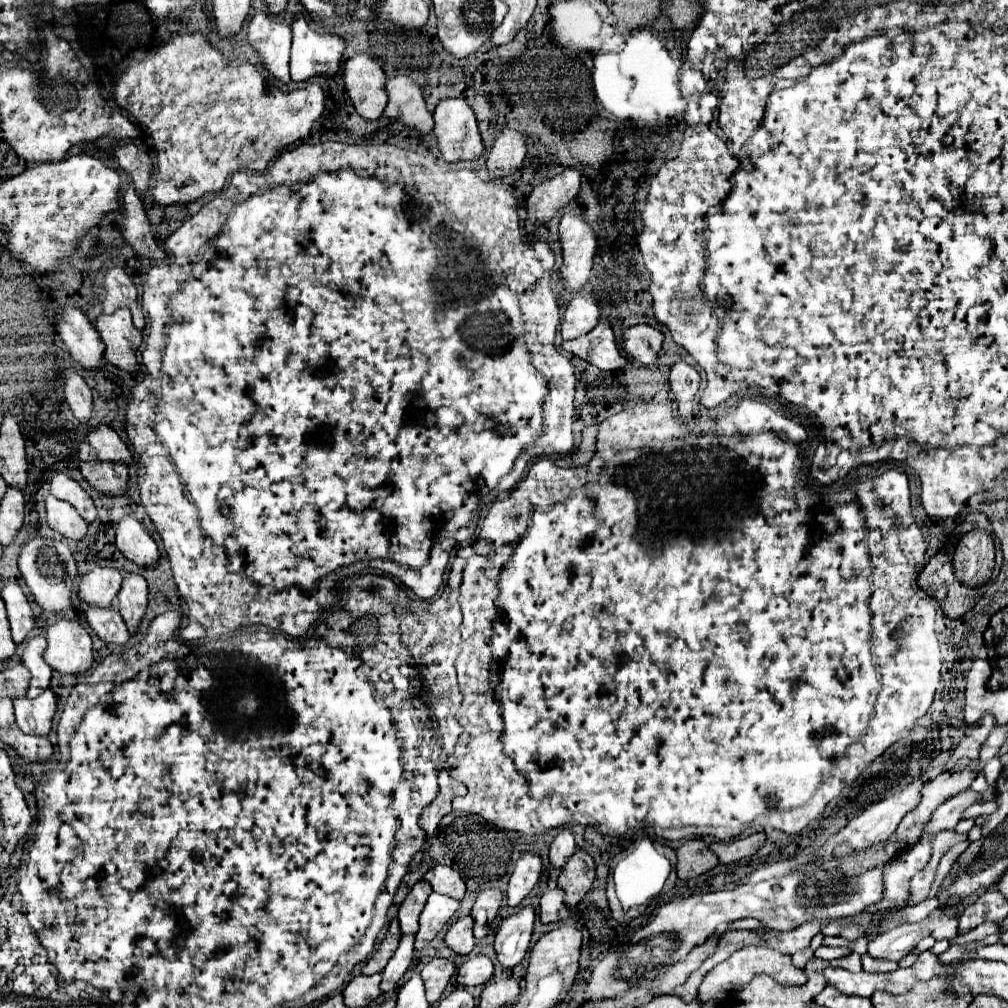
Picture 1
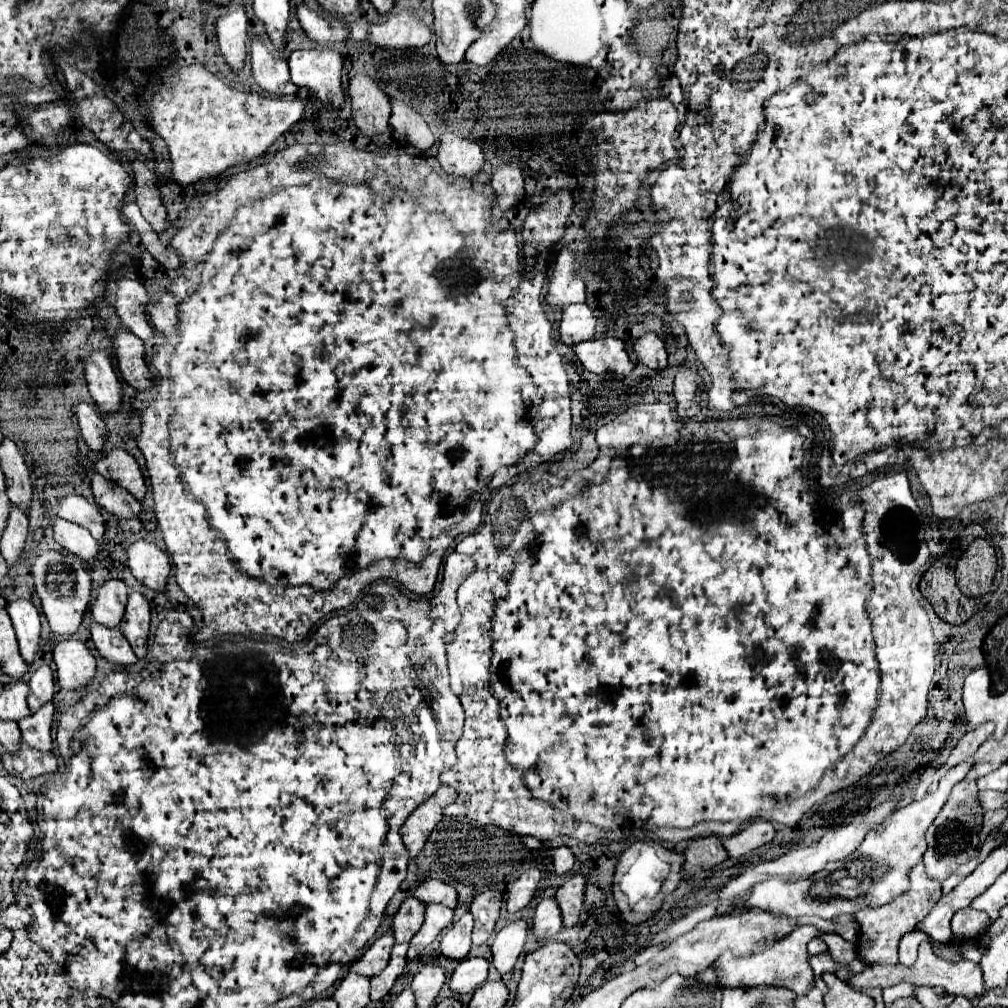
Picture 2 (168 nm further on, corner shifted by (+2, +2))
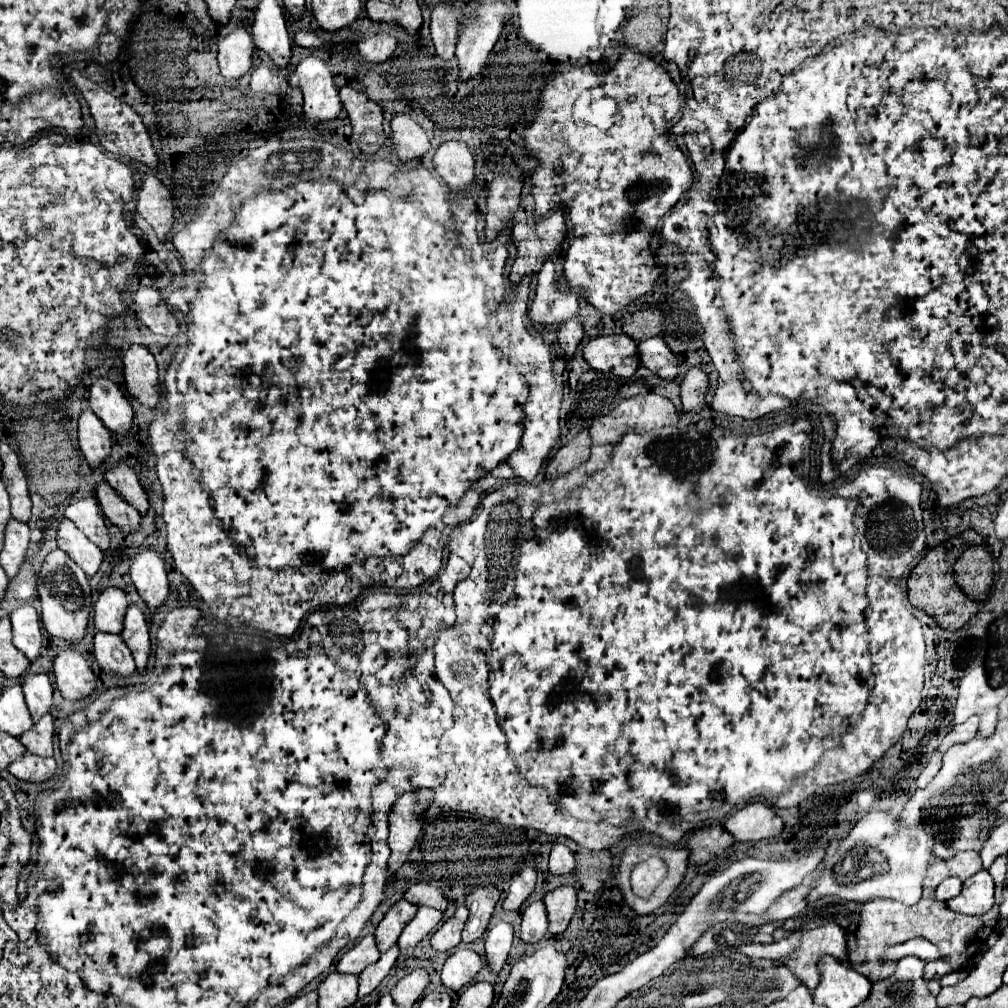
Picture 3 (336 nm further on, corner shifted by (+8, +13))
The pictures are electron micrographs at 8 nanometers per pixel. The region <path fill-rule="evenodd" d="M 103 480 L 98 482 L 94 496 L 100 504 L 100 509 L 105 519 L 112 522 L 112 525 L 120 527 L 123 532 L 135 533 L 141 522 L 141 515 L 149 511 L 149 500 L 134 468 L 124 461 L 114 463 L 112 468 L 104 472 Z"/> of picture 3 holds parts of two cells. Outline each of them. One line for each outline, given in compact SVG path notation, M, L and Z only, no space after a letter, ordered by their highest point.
M124 461L114 463L112 468L104 472L103 478L112 486L120 497L130 502L140 515L147 514L149 511L149 500L134 468Z
M105 479L98 482L94 496L100 504L100 509L105 519L112 522L112 525L120 527L123 532L135 533L141 522L141 515L132 504L108 485Z

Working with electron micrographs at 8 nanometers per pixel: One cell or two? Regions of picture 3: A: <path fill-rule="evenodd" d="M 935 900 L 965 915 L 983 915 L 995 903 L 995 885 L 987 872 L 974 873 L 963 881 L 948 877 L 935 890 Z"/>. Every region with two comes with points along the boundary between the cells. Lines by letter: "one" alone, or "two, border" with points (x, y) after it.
A: two, border (964, 881), (961, 890), (944, 902)

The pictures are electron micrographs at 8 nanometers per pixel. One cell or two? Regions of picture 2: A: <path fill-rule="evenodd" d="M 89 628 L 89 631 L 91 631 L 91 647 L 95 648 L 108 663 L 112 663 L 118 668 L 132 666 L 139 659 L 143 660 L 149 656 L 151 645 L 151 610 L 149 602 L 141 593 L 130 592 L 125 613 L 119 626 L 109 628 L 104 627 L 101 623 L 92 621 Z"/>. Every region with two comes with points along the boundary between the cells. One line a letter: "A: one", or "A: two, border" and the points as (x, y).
A: two, border (119, 626), (119, 631), (138, 659)

